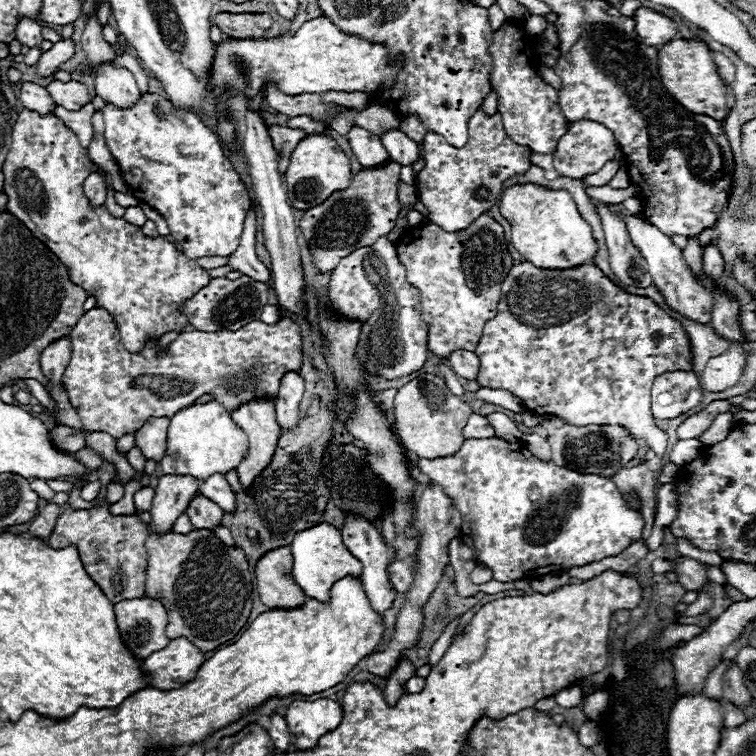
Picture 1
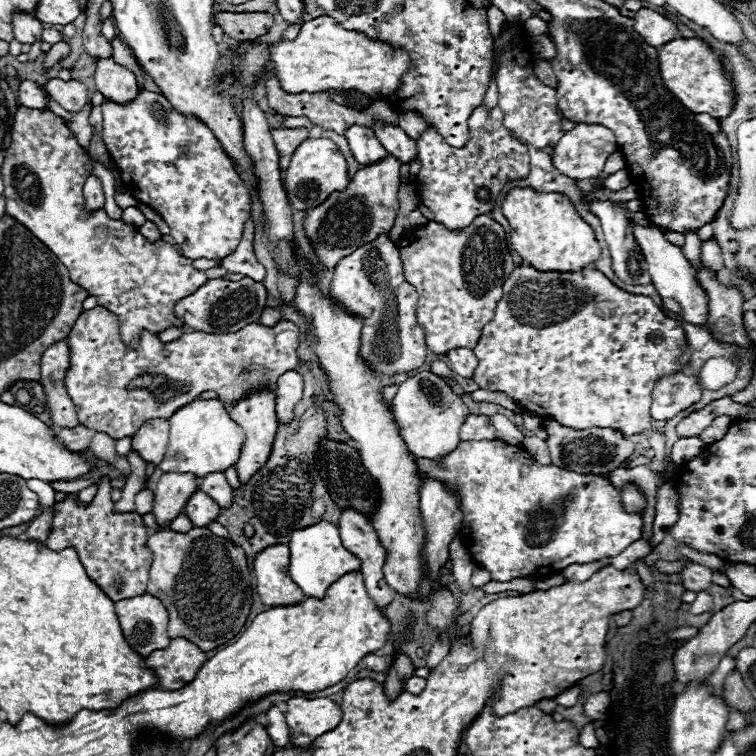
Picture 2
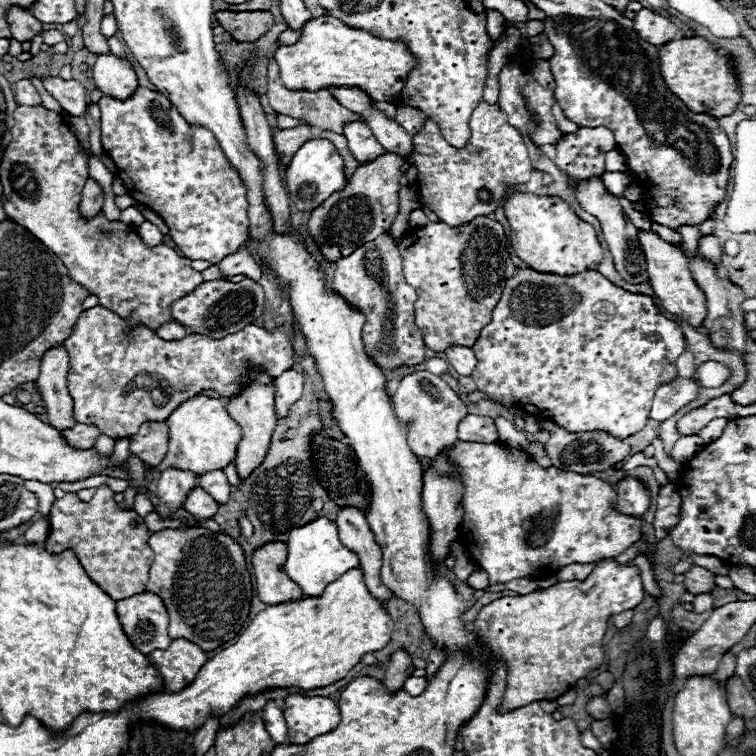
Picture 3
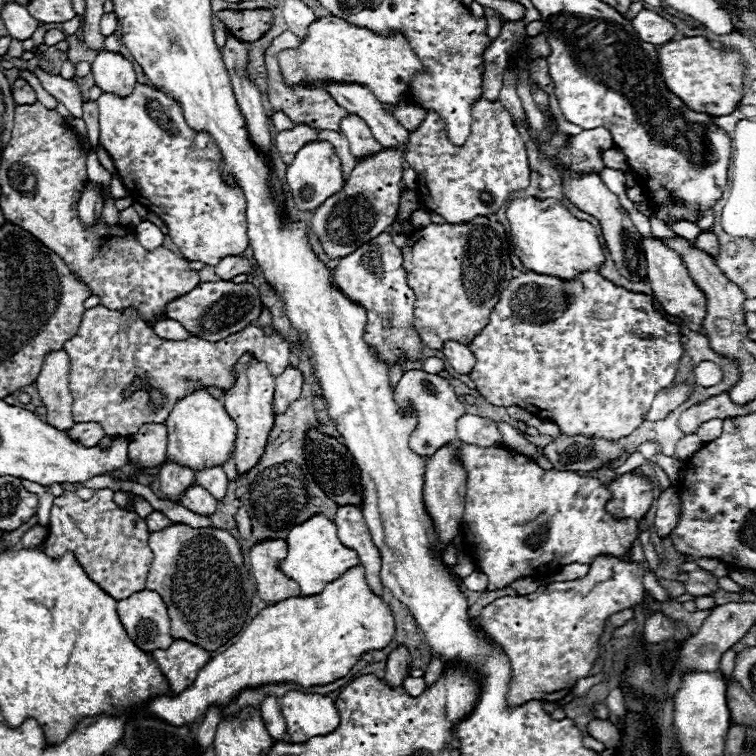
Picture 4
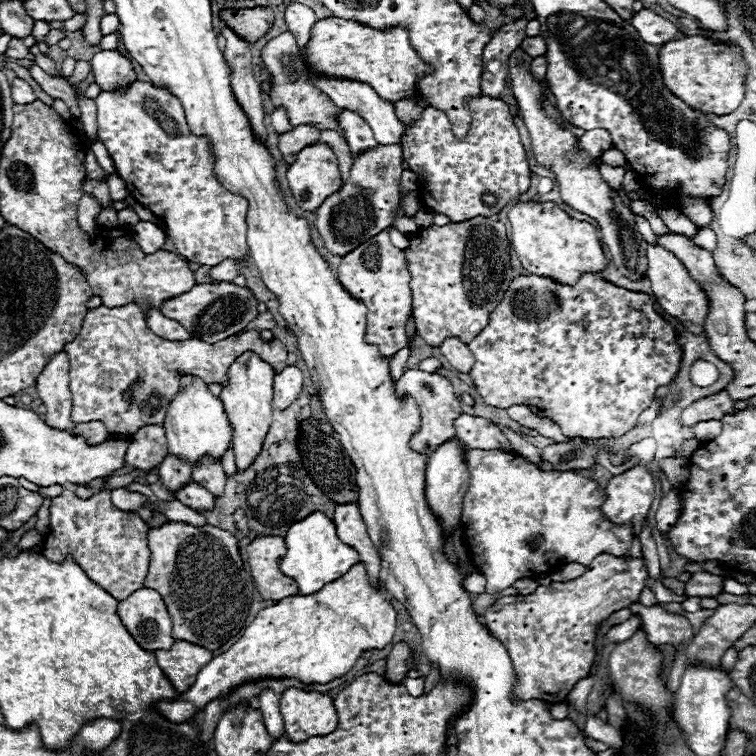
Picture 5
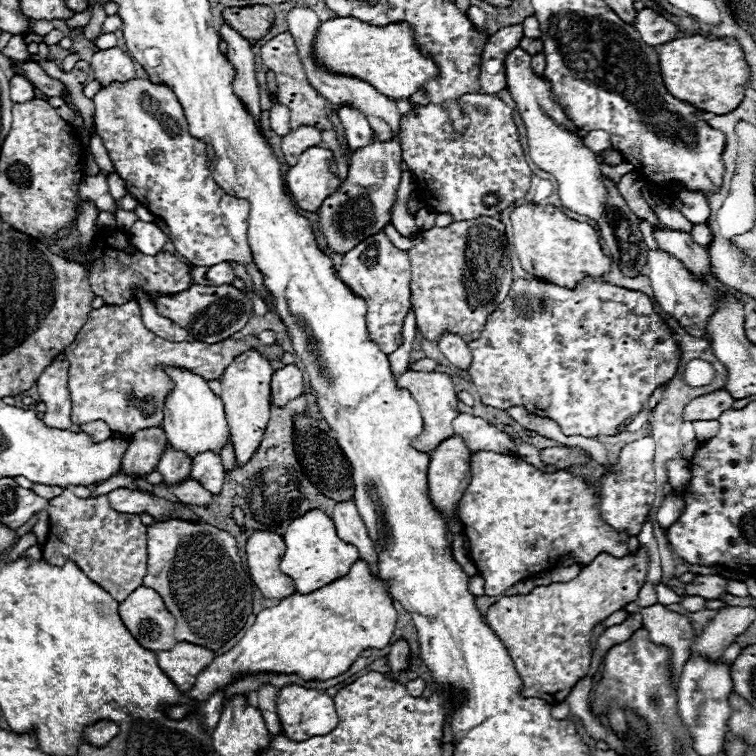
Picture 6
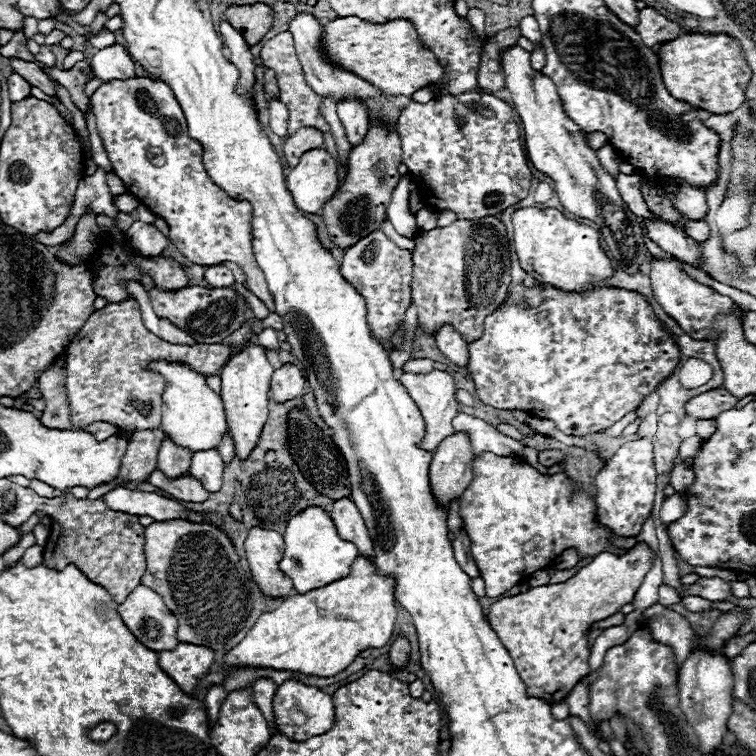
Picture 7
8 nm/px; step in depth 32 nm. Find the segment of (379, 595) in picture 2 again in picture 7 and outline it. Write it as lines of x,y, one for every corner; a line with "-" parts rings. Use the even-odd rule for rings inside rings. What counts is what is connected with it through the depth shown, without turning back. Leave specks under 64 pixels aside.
340,498
334,502
330,516
334,520
338,534
344,540
354,542
362,556
368,556
374,560
372,540
368,536
368,530
366,530
366,524
364,524
364,518
362,518
358,506
350,498

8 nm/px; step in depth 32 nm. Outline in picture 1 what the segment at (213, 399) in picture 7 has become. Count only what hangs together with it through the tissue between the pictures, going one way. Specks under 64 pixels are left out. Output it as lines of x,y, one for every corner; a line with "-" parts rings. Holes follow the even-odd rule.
194,402
170,418
168,448
160,468
164,474
190,474
198,480
206,480
212,474
226,474
228,470
236,468
246,454
246,448
248,440
244,430
230,418
220,402

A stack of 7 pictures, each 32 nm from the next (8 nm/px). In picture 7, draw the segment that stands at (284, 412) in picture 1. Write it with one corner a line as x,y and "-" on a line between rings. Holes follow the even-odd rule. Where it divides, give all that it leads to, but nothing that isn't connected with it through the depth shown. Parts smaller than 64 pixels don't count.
284,364
274,370
270,396
278,402
300,398
306,394
306,378
296,364

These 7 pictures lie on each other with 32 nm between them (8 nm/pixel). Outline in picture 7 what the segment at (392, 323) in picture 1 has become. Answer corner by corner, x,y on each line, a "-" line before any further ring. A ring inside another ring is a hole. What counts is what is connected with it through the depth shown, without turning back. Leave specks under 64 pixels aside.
382,230
370,232
344,252
340,264
342,276
364,296
368,306
368,324
372,334
388,348
388,338
396,326
404,320
404,312
410,306
410,282
412,282
412,254
398,248

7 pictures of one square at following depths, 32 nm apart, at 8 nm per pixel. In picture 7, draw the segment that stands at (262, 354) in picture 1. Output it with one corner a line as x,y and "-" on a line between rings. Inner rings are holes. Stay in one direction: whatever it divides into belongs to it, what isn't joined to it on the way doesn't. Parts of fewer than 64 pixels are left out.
136,300
108,304
106,308
90,314
82,330
62,352
66,360
64,388
70,402
70,422
76,428
86,428
98,420
110,420
122,428
158,428
162,420
160,406
164,380
154,372
146,372
146,364
166,358
188,364
204,376
212,376
220,372
234,352
236,350
220,344
170,344
146,330

